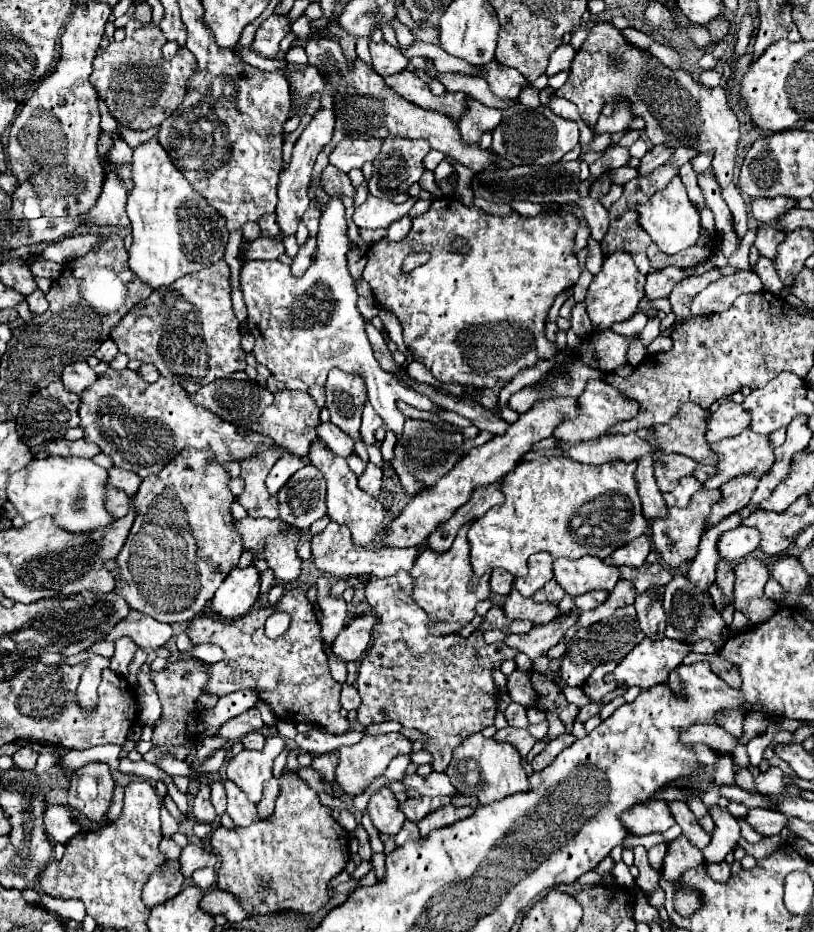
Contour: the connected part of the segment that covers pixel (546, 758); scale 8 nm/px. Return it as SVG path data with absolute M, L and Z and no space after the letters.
M561 734L559 738L551 740L551 742L545 746L545 750L543 750L541 754L537 754L537 758L533 758L533 762L531 762L533 770L539 772L539 770L543 770L545 766L549 766L549 764L551 764L567 746L571 746L575 740L577 740L577 738L575 738L573 734Z

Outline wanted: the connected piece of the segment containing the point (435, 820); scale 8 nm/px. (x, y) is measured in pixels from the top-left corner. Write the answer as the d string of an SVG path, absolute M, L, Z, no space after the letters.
M449 804L449 806L443 806L443 808L439 808L439 810L427 814L417 826L419 826L419 830L421 830L421 836L427 836L431 830L435 830L435 828L443 828L443 826L449 826L449 824L453 824L453 822L457 822L455 806Z

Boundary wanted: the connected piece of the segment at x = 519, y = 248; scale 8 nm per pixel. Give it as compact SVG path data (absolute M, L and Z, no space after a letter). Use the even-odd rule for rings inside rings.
M445 196L433 200L425 214L413 218L413 228L405 240L391 242L385 238L369 246L363 278L369 282L375 300L399 318L405 344L437 380L493 388L499 380L511 380L519 370L535 366L541 358L565 358L545 338L545 322L553 300L579 280L581 270L573 254L577 228L579 220L567 212L541 212L533 218L517 212L493 216L475 204L465 206L457 198ZM411 252L429 252L431 258L411 274L403 274L403 258Z

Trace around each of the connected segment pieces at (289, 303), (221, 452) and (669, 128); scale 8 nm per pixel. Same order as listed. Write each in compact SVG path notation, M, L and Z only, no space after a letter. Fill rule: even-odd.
M341 194L331 196L327 208L323 210L319 234L317 234L317 252L313 262L301 278L293 278L291 270L279 262L261 262L247 260L241 268L241 288L245 304L249 310L247 328L259 338L255 338L255 360L257 364L267 366L277 382L287 382L289 378L299 378L307 386L323 386L331 368L343 372L361 374L367 384L367 396L375 412L383 422L401 436L405 416L397 410L395 402L403 400L419 410L439 412L441 408L429 398L411 392L401 386L389 372L385 372L373 356L373 348L365 334L365 320L357 310L357 292L355 280L347 270L347 252L351 240L347 236L347 218Z
M109 368L103 376L99 376L97 382L81 394L79 416L85 440L97 444L103 454L111 456L115 466L131 470L141 478L157 474L169 460L173 460L173 456L177 456L179 450L187 446L211 450L219 464L245 460L255 450L275 448L267 436L259 436L255 432L239 434L237 426L213 416L203 406L195 406L179 384L171 384L167 378L147 384L139 372L127 368Z
M597 22L573 58L567 82L555 90L555 94L573 102L587 126L597 122L599 112L607 102L615 104L619 96L627 96L627 100L631 100L631 112L645 120L645 132L651 144L667 144L671 148L693 146L699 152L715 150L711 166L719 178L723 200L735 216L735 232L739 238L743 238L747 232L747 204L731 180L739 140L739 120L727 102L725 90L721 86L705 88L683 68L673 70L655 56L647 60L641 52L643 48L629 44L621 30L613 26L613 22ZM611 52L619 52L627 64L623 64L623 68L611 68Z

